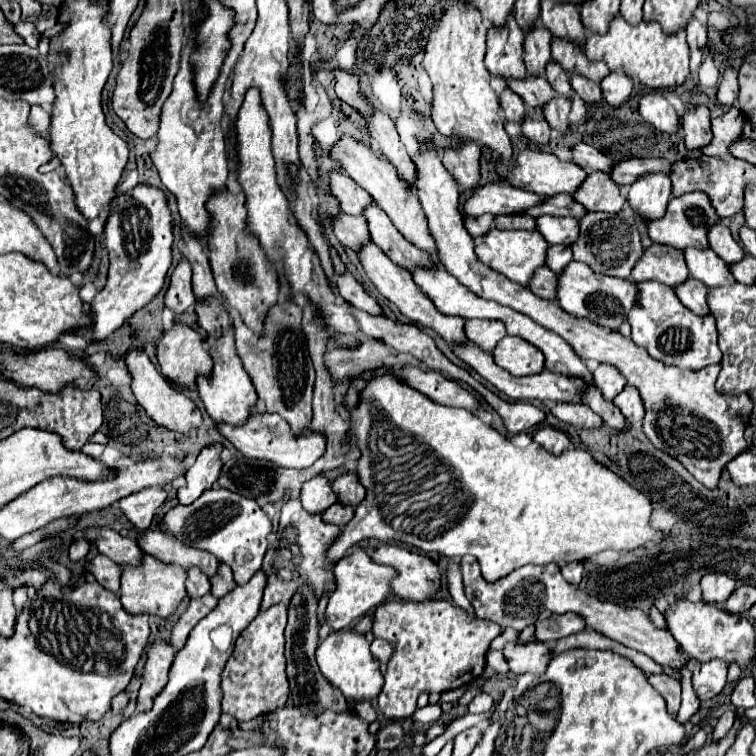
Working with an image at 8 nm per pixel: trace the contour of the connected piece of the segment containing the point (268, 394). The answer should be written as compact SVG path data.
M277 302L267 310L267 320L263 324L261 334L255 334L239 314L233 314L235 328L235 346L243 360L243 368L251 376L259 398L265 400L269 412L277 412L291 424L291 430L301 432L311 424L311 398L313 398L313 382L315 368L307 350L307 338L301 330L301 308L295 302Z

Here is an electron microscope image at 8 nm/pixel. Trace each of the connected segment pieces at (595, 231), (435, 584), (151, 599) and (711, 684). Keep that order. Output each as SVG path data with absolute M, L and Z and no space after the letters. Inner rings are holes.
M627 204L617 214L587 212L583 218L579 218L579 238L571 244L571 250L573 250L573 260L587 264L591 270L599 274L607 274L615 278L629 278L631 268L643 254L643 246L639 238L639 224Z
M385 542L375 548L371 560L397 570L397 578L391 582L391 592L401 600L423 602L441 588L439 568L427 554Z
M143 556L143 562L139 566L121 566L121 602L123 608L129 614L155 614L161 618L171 616L179 602L187 596L185 590L185 578L187 572L179 570L177 566L167 566L165 562L159 562L159 558Z
M711 660L693 668L693 688L699 700L711 700L721 694L727 684L727 662Z

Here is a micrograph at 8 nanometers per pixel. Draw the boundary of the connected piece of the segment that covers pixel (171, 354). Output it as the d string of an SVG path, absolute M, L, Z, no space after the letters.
M173 322L171 330L161 336L157 360L167 378L187 388L195 386L197 376L209 376L213 368L203 336L181 322Z

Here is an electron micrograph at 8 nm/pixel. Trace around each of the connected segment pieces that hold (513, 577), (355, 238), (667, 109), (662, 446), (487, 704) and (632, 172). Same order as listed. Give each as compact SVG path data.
M463 556L461 572L463 572L463 580L465 580L465 594L467 594L473 610L475 610L475 616L483 618L483 620L497 622L501 628L523 630L525 626L535 624L535 620L539 618L539 612L551 612L551 614L575 612L575 614L585 618L589 628L601 632L603 636L607 636L611 640L617 640L623 646L635 648L635 650L651 656L661 666L681 670L691 662L691 656L687 656L679 648L675 638L671 638L671 634L667 630L657 628L643 610L619 606L619 604L589 596L583 588L569 584L561 576L557 564L547 564L547 566L527 564L519 570L513 570L507 578L501 578L501 580L491 584L481 576L477 558Z
M337 214L333 218L333 232L337 240L351 250L359 250L365 242L369 242L367 220L363 220L363 216Z
M649 92L649 94L641 96L639 114L645 122L649 122L651 126L655 126L661 132L679 130L679 114L659 92Z
M429 140L423 142L419 152L413 156L413 164L417 170L415 188L429 218L429 230L435 238L443 268L481 298L513 308L533 318L547 330L559 334L581 360L613 364L627 378L627 382L641 392L645 406L643 432L653 442L653 446L677 458L703 486L715 488L719 482L719 474L727 466L727 462L731 462L747 448L743 436L745 424L737 416L747 416L753 408L753 402L747 394L727 396L715 390L715 380L719 376L721 364L705 366L703 370L679 370L675 366L667 366L651 358L641 346L635 346L629 336L621 336L617 330L607 330L605 326L599 326L587 318L575 318L561 310L557 300L539 298L529 288L519 286L503 274L491 270L475 256L475 242L465 230L463 216L459 212L457 182L441 164L435 144Z
M479 692L479 694L469 702L469 712L471 712L471 714L481 714L481 712L491 710L491 706L493 706L493 698L491 698L489 694L485 694L485 692Z
M637 158L621 160L611 166L609 176L615 180L615 184L619 184L621 193L627 197L633 178L639 178L641 174L647 174L647 172L669 172L671 166L665 168L663 162L665 160L637 160Z

